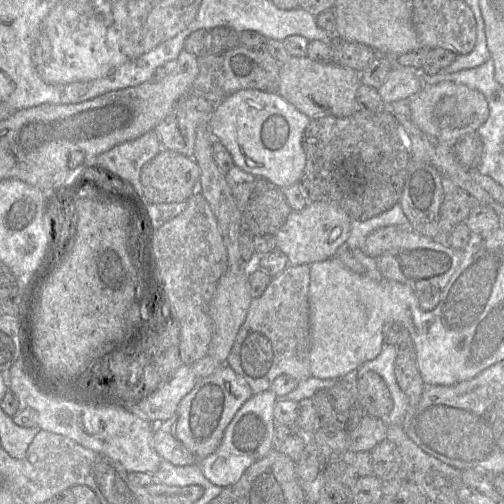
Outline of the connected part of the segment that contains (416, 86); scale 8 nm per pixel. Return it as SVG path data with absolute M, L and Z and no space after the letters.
M395 65L385 82L376 90L388 105L398 100L412 98L422 87L420 71Z

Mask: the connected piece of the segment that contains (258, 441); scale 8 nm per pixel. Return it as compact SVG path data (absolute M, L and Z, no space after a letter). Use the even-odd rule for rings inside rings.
M268 389L253 394L240 407L225 429L218 448L199 463L204 476L210 482L223 488L235 484L253 463L273 449L275 429L273 411L276 402L277 395Z

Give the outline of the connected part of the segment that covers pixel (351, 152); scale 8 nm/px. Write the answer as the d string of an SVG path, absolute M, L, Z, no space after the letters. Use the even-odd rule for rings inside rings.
M388 108L381 112L358 109L342 118L323 116L310 119L303 133L302 146L306 165L300 184L309 202L335 201L351 220L358 221L369 220L398 204L411 160L411 143L402 134L395 115Z

